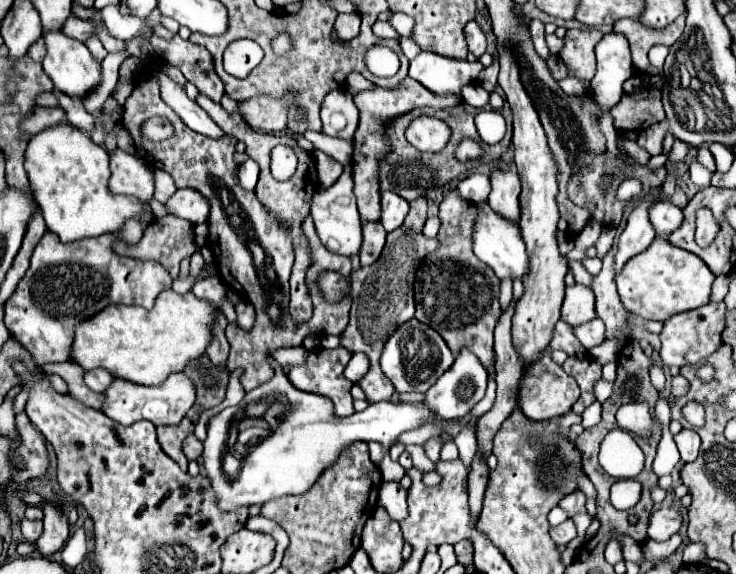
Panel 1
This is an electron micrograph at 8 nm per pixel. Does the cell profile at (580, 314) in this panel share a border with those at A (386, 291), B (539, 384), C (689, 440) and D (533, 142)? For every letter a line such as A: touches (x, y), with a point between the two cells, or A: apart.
A: apart
B: apart
C: apart
D: touches (562, 302)

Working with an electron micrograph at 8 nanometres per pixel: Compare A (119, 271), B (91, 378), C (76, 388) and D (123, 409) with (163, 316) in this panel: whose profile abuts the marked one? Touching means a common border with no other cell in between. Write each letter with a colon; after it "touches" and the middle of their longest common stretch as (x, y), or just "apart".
A: touches (110, 305)
B: touches (104, 370)
C: touches (77, 364)
D: touches (147, 385)

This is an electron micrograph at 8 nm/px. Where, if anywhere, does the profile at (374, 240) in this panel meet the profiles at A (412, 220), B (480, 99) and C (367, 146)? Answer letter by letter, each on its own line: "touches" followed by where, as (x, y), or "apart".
A: apart
B: apart
C: touches (369, 222)

